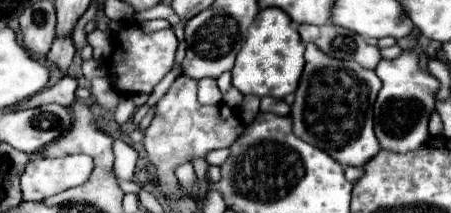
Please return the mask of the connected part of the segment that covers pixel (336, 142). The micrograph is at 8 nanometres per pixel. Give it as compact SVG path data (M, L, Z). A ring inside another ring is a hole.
M307 45L305 71L303 71L299 87L295 91L295 103L291 105L293 133L299 139L323 149L325 153L329 153L343 167L347 167L347 165L357 165L357 167L365 165L381 149L379 141L373 133L373 103L375 103L375 97L377 97L379 89L381 89L381 81L375 75L375 71L363 69L355 61L339 61L339 59L327 57L315 45Z

